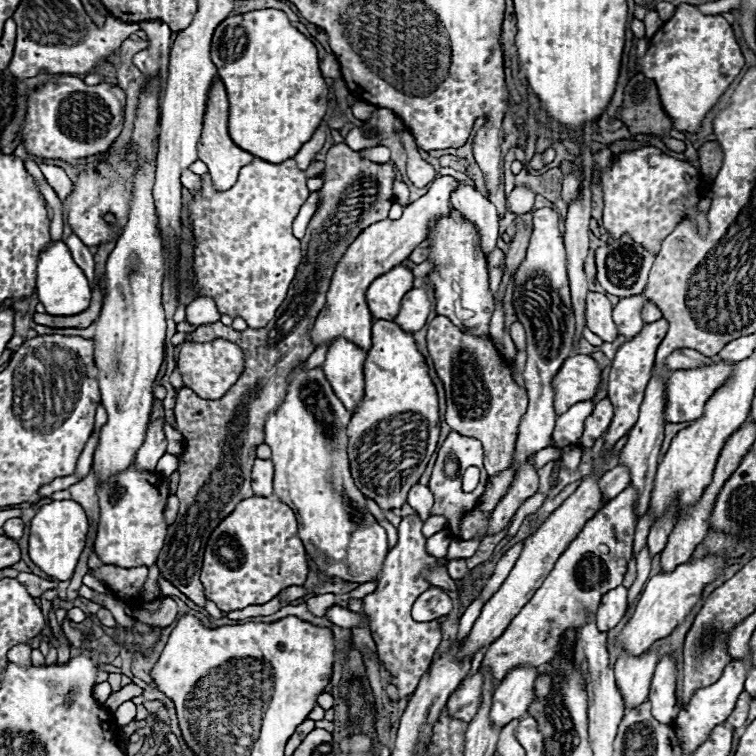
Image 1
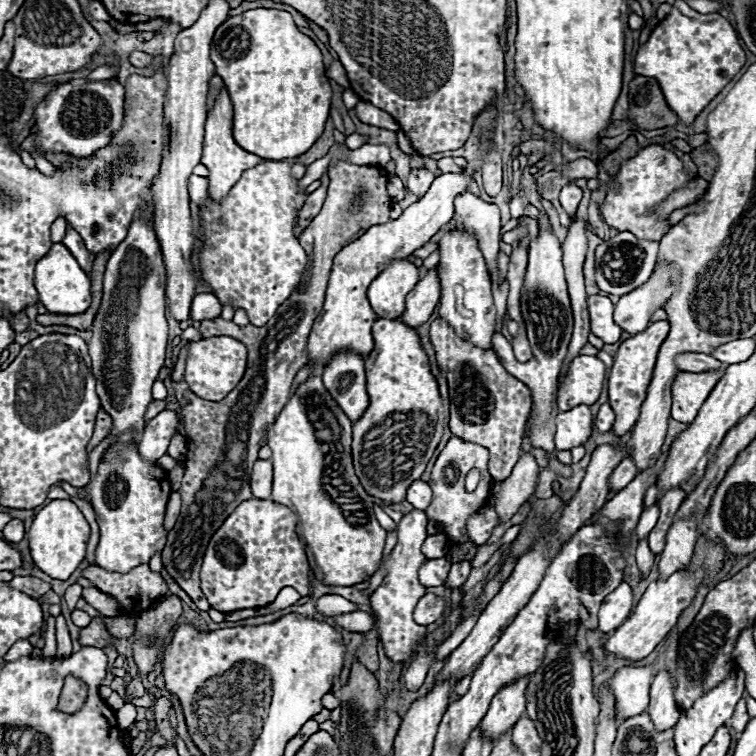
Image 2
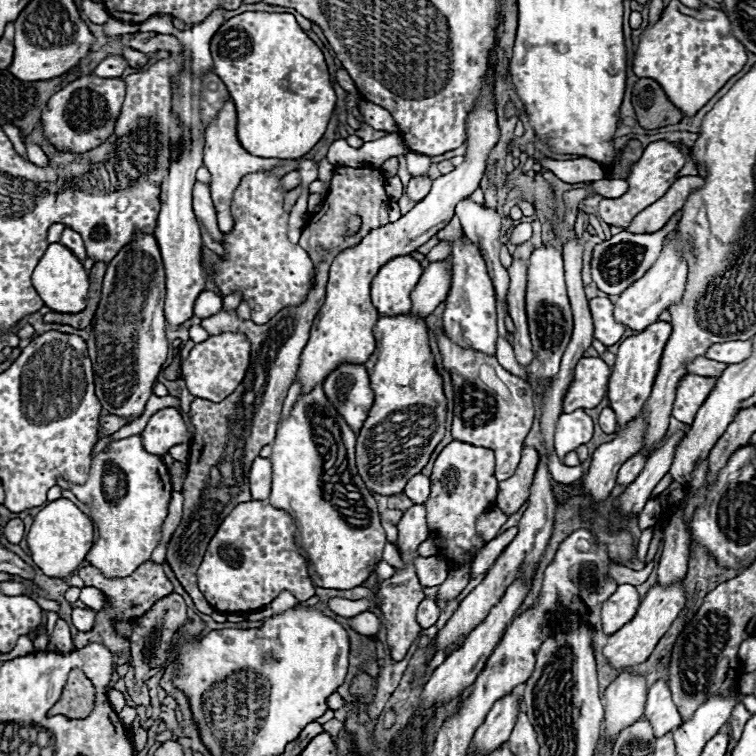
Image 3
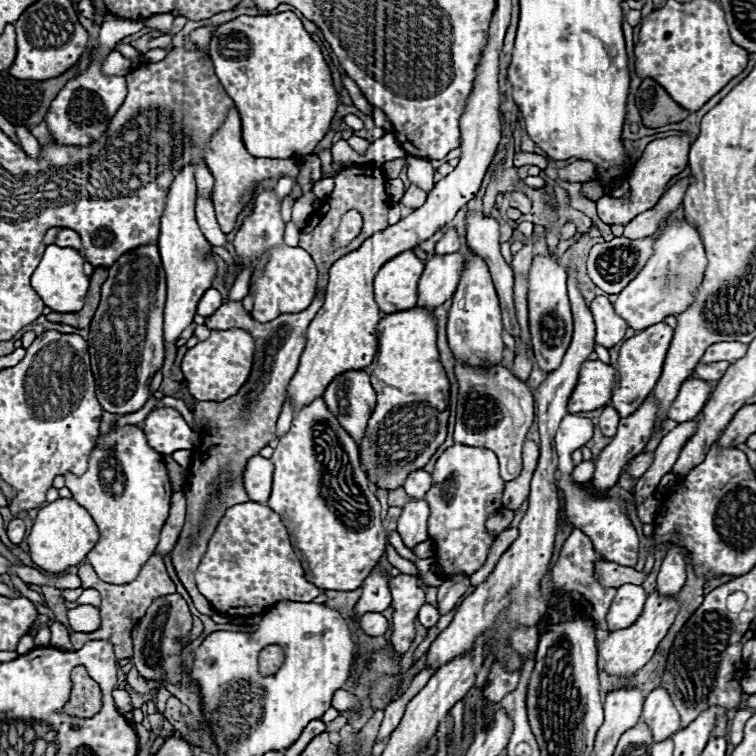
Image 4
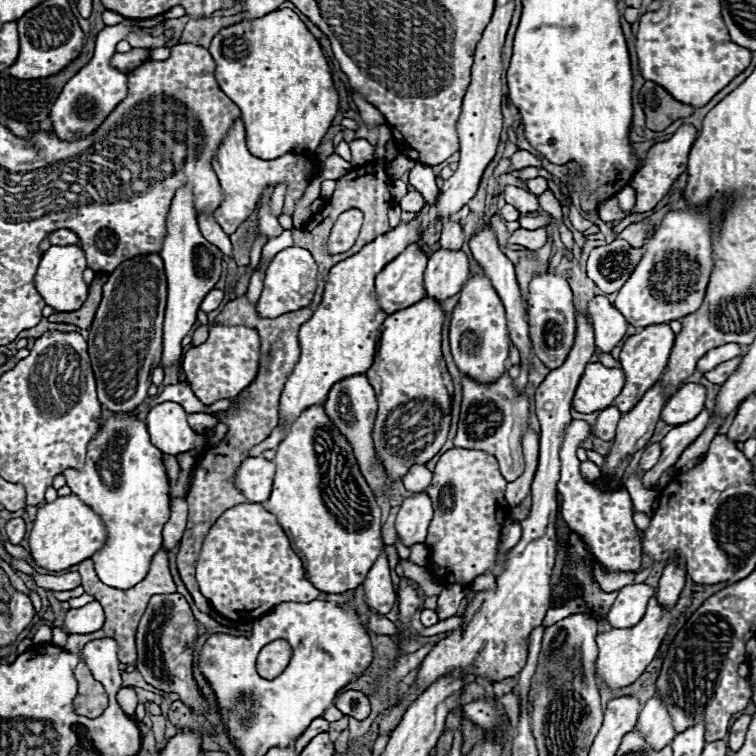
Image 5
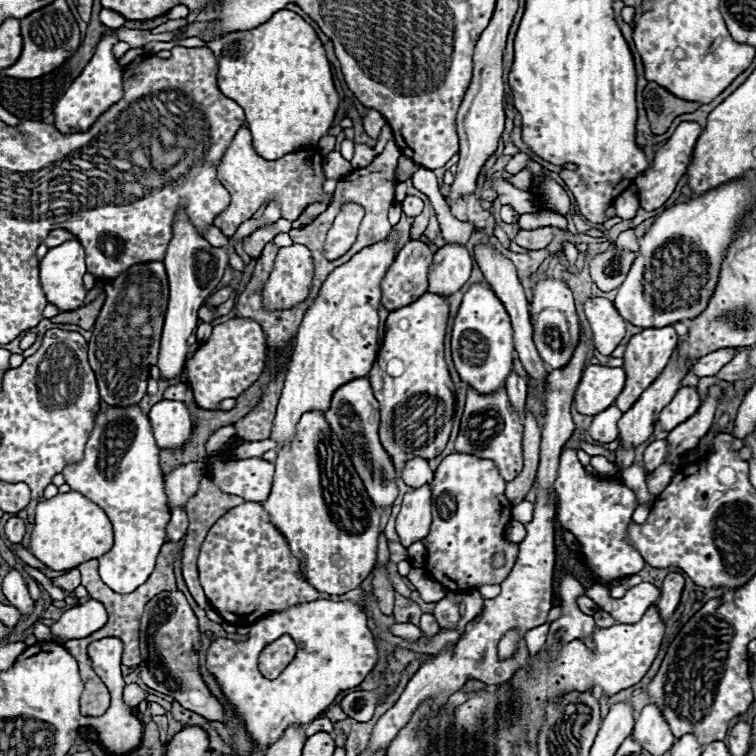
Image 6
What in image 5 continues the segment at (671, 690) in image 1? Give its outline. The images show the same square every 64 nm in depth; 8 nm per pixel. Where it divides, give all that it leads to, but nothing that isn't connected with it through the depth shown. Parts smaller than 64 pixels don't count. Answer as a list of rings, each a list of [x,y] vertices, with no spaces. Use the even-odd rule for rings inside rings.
[[[660,696],[650,698],[640,712],[636,728],[646,736],[650,748],[664,748],[676,736],[672,716],[666,708],[666,702]]]

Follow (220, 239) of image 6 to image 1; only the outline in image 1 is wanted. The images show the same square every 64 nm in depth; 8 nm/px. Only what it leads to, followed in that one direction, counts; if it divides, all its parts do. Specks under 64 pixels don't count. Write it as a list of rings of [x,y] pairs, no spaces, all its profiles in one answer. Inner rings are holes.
[[[182,170],[180,182],[182,182],[182,186],[186,186],[190,192],[194,192],[194,190],[198,188],[198,184],[200,184],[200,178],[198,178],[194,172],[190,172],[190,170]]]

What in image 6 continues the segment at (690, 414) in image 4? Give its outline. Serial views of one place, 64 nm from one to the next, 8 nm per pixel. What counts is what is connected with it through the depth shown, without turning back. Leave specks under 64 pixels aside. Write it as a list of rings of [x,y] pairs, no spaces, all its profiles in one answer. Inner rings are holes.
[[[682,386],[672,398],[672,402],[660,412],[658,422],[662,424],[664,430],[672,430],[690,416],[694,416],[700,404],[702,404],[702,396],[698,394],[698,390],[694,386]]]

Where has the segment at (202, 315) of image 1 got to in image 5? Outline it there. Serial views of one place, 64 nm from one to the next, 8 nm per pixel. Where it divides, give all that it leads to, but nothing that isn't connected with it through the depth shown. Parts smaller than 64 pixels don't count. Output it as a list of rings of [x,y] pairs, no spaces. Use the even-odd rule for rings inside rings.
[[[210,290],[208,294],[206,294],[206,298],[202,300],[202,304],[200,304],[200,310],[202,312],[212,312],[212,310],[216,310],[220,304],[222,304],[222,300],[224,300],[224,292],[222,290]]]

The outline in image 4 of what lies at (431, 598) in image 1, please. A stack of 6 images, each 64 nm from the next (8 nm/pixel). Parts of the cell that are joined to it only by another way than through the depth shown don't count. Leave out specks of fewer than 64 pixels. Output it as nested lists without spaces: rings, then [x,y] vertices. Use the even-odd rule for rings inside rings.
[[[422,604],[420,612],[418,612],[418,620],[420,620],[422,626],[430,628],[430,626],[434,626],[434,624],[438,622],[438,618],[440,618],[440,612],[438,612],[436,606],[432,606],[432,604]]]

